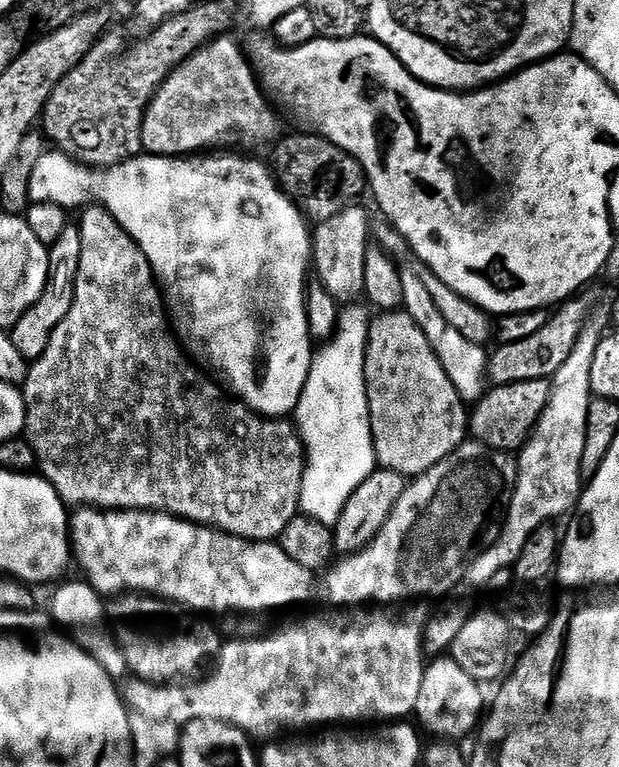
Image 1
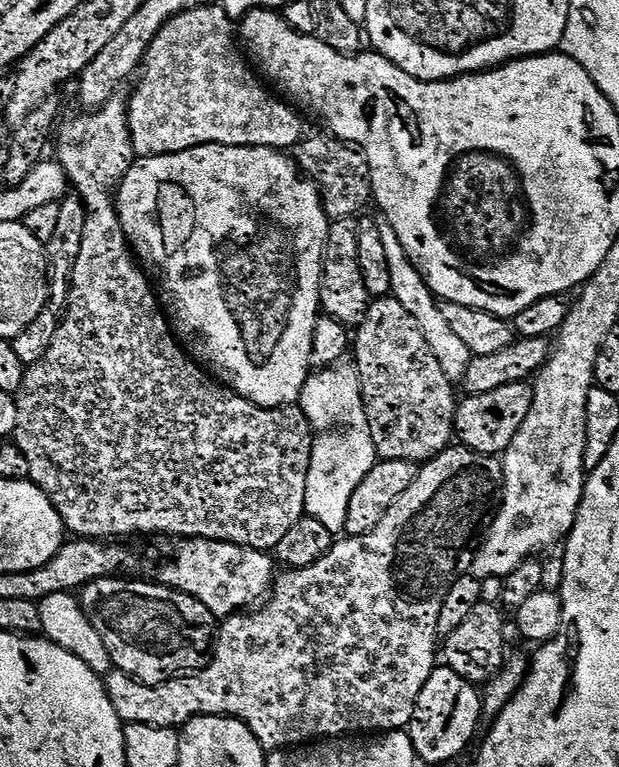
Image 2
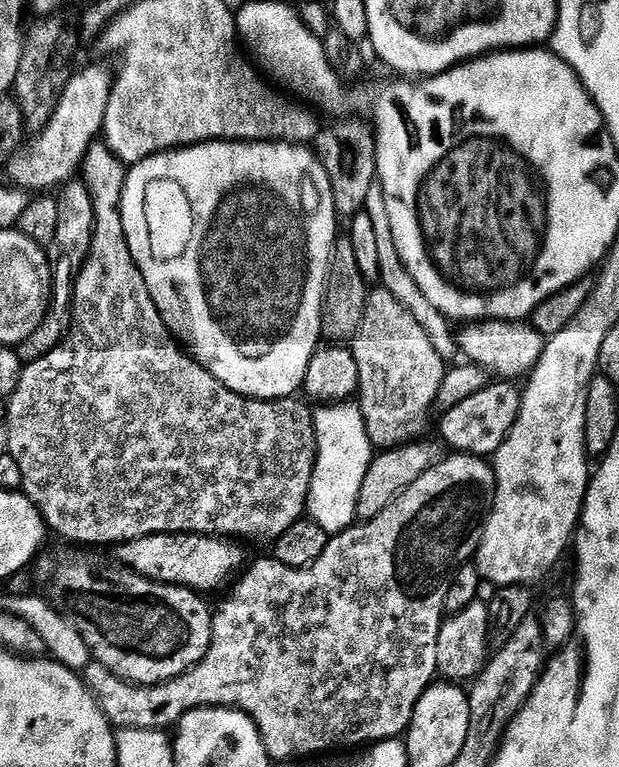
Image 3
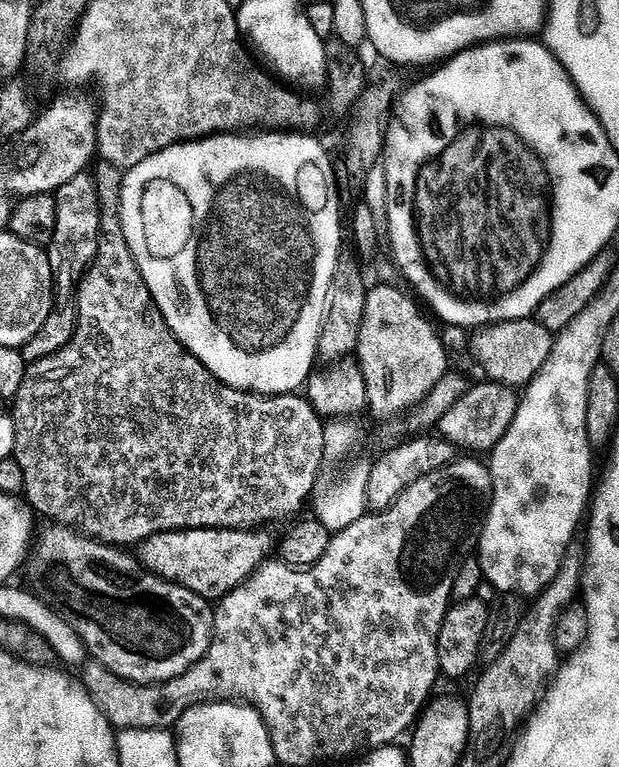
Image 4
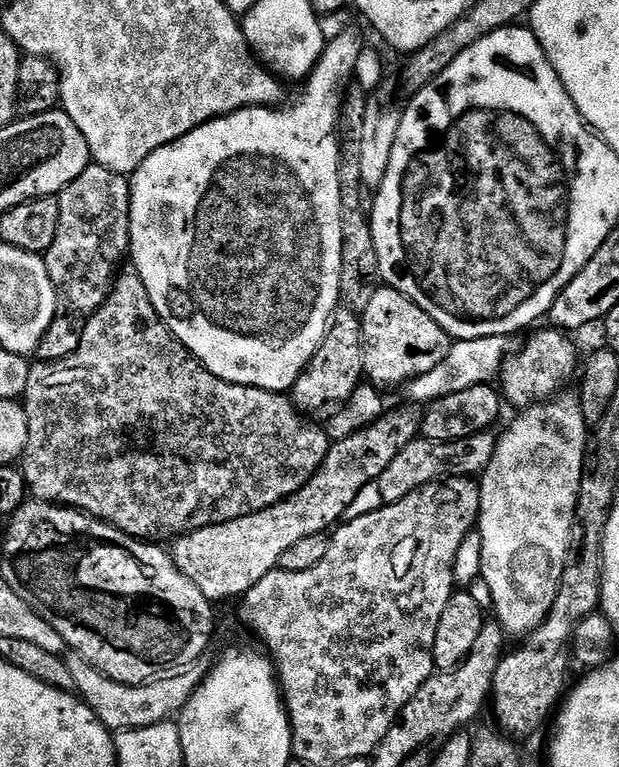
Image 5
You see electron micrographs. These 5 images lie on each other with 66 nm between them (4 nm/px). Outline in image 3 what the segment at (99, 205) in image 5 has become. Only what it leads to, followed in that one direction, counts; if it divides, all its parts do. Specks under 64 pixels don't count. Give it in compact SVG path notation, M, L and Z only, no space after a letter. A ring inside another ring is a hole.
M83 182L69 183L64 190L64 200L62 196L60 210L60 231L58 233L59 243L64 243L64 249L60 252L60 261L55 261L54 264L54 299L51 301L48 315L44 317L44 322L37 332L19 345L20 358L24 362L42 358L50 350L54 350L61 344L64 337L68 335L72 319L72 294L70 289L74 283L74 269L84 263L84 258L92 245L92 227L96 221L96 209L92 205L92 193L88 191Z

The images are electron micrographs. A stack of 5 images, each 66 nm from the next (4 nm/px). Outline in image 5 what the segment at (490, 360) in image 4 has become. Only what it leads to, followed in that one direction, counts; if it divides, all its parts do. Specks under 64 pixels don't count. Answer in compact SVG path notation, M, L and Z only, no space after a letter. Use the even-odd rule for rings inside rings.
M545 326L541 332L535 332L533 331L533 336L516 353L513 351L500 366L499 391L507 403L509 400L510 403L517 404L517 409L520 410L555 397L574 360L574 348L568 341L571 339L563 331Z

